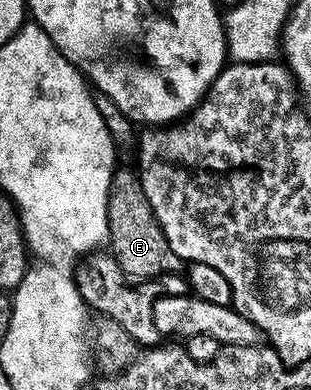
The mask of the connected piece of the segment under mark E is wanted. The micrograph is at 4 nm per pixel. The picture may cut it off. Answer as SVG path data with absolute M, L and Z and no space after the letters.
M118 166L112 174L108 190L108 234L109 251L130 282L157 280L160 275L183 271L184 262L172 250L168 238L164 238L152 202L148 202L148 194L144 194L144 186L133 167Z

